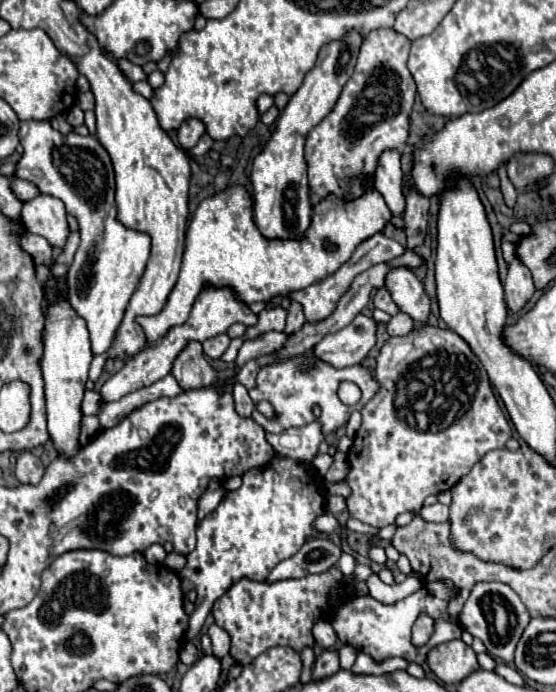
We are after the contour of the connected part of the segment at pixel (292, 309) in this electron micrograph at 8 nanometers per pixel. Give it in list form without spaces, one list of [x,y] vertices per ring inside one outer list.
[[[291,300],[284,332],[288,335],[294,334],[299,328],[301,328],[301,326],[303,326],[303,324],[305,324],[305,316],[303,316],[301,304],[297,304],[297,302]]]

